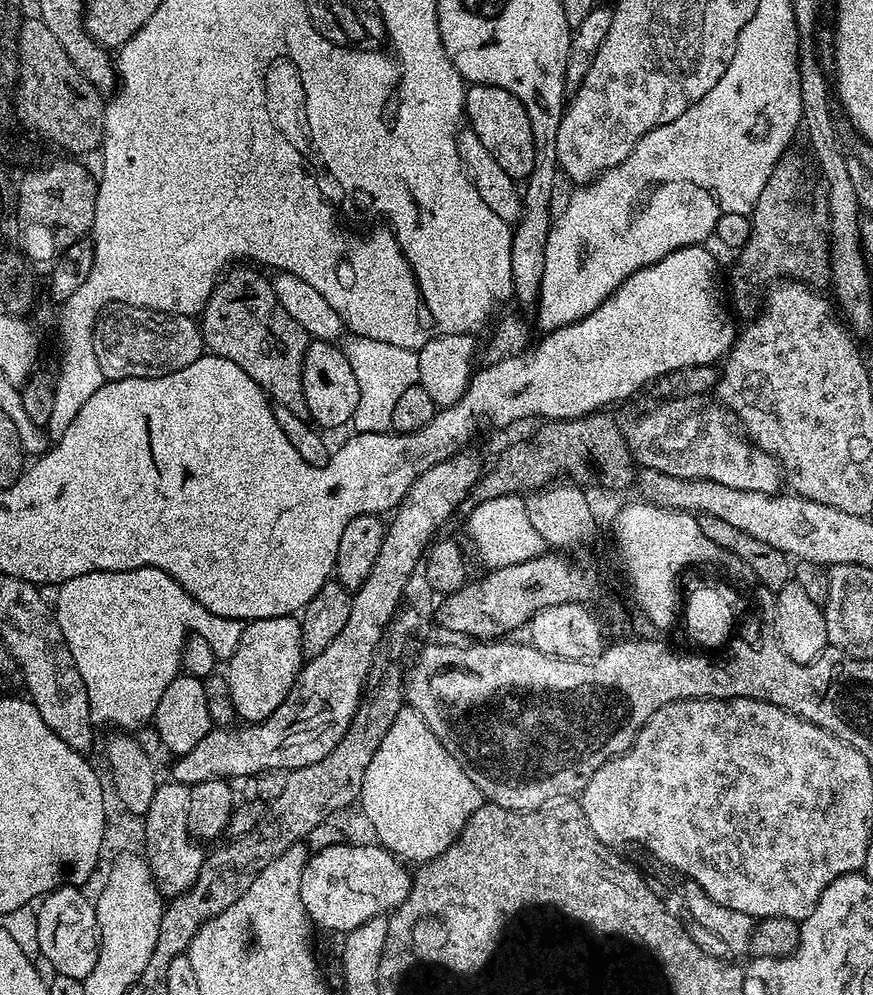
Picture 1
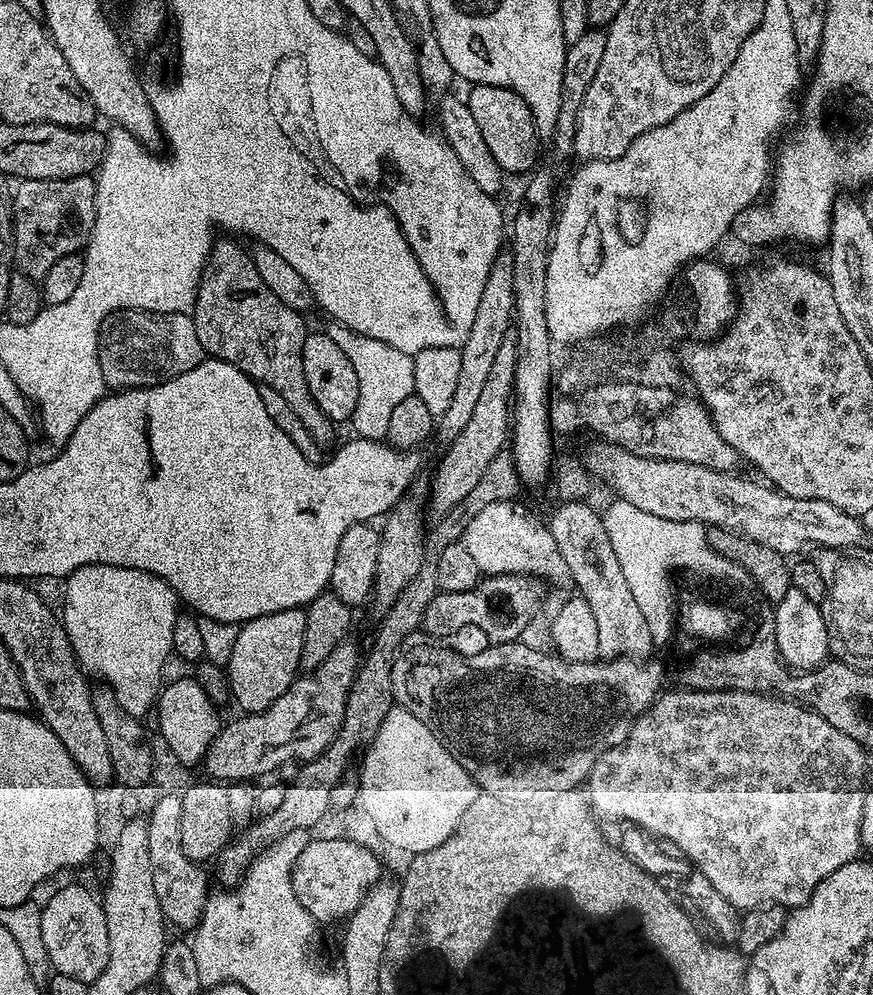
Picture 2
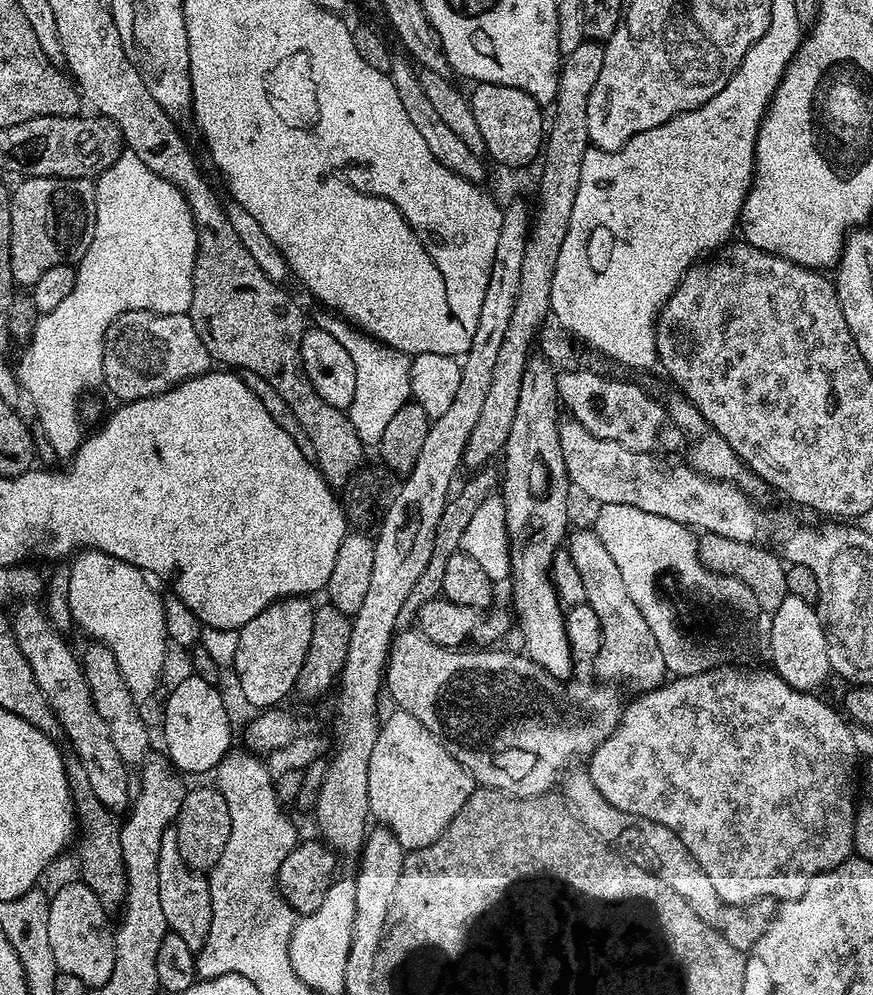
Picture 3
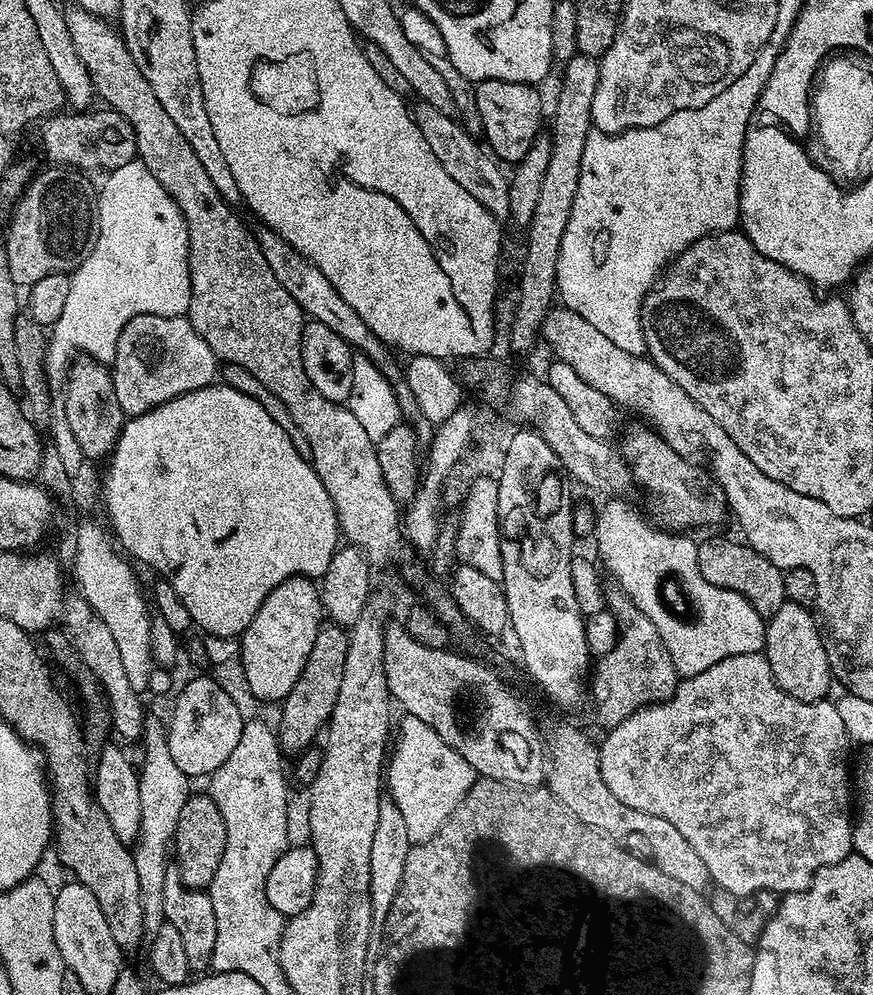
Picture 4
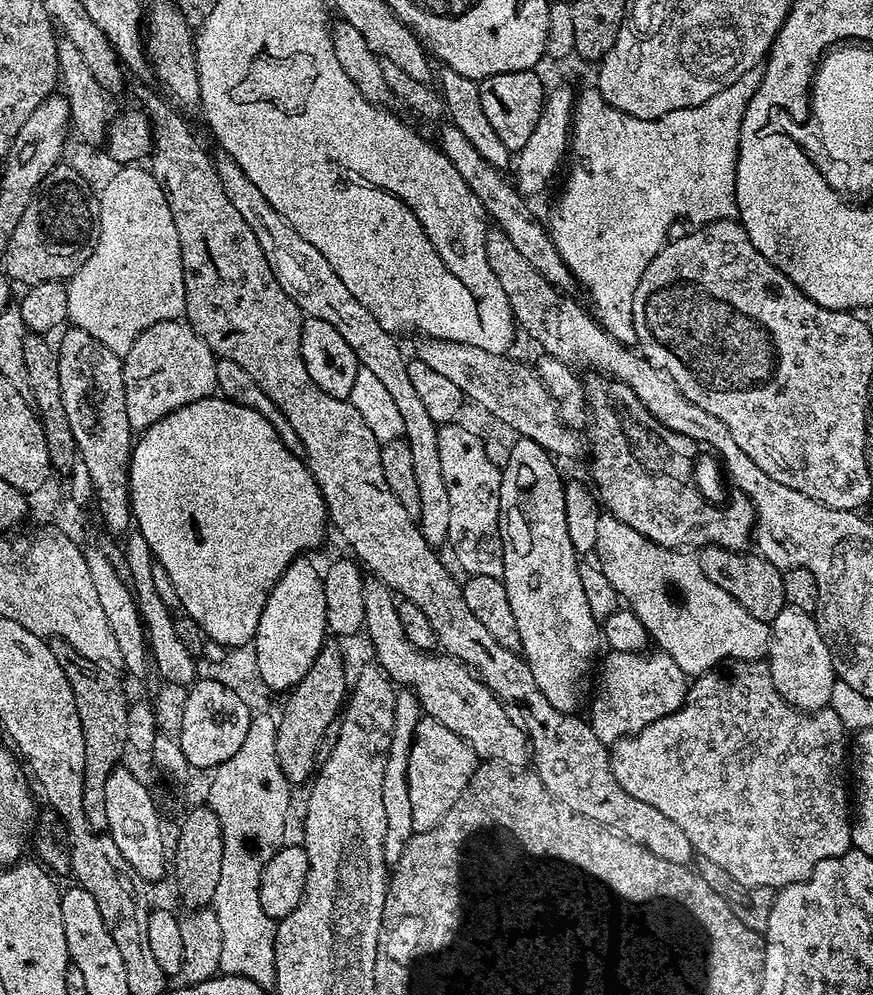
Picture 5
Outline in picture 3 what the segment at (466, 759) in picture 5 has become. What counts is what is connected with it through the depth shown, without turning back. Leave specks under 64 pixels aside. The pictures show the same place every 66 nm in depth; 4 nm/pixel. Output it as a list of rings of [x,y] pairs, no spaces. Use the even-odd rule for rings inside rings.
[[[400,709],[392,712],[389,717],[383,719],[378,740],[370,756],[368,806],[371,815],[391,829],[399,844],[407,851],[412,851],[433,844],[443,834],[446,826],[465,804],[466,798],[475,791],[476,783],[469,772],[441,746],[440,740],[434,738],[418,718]]]

